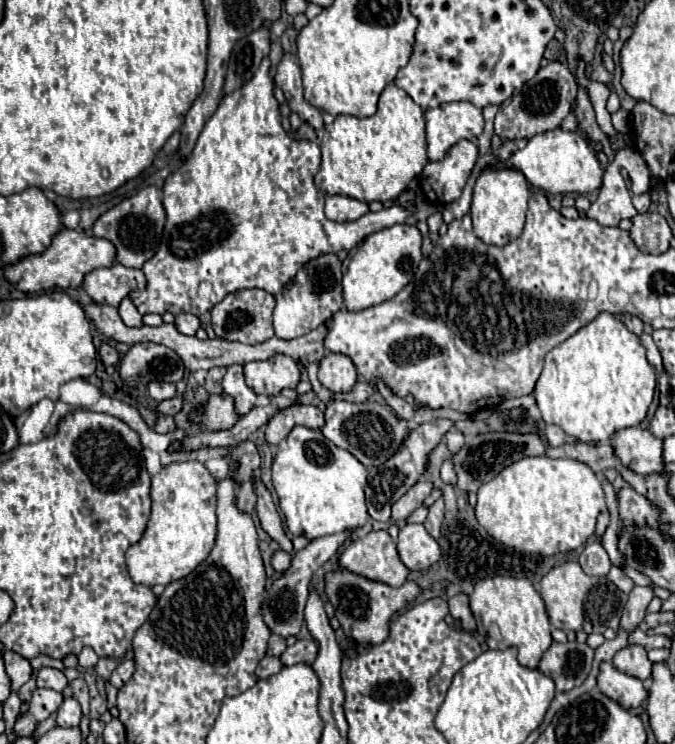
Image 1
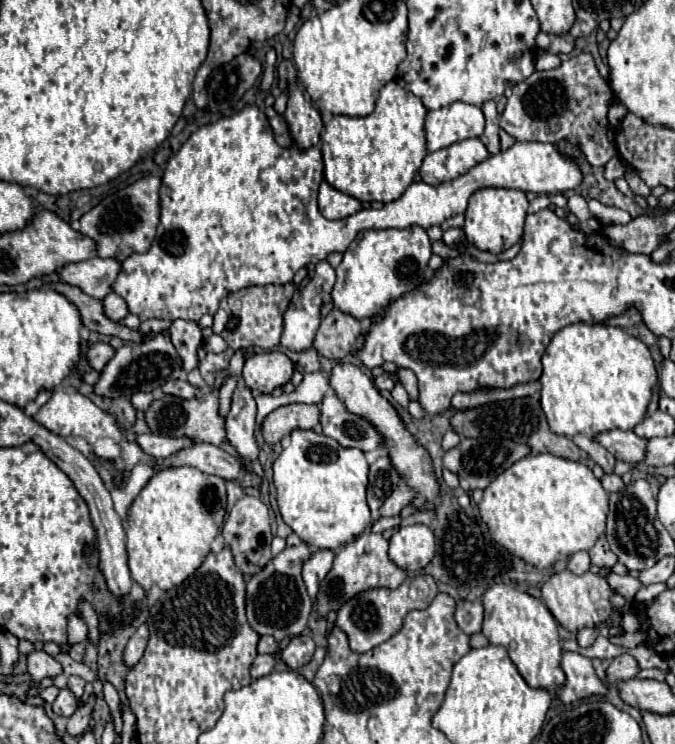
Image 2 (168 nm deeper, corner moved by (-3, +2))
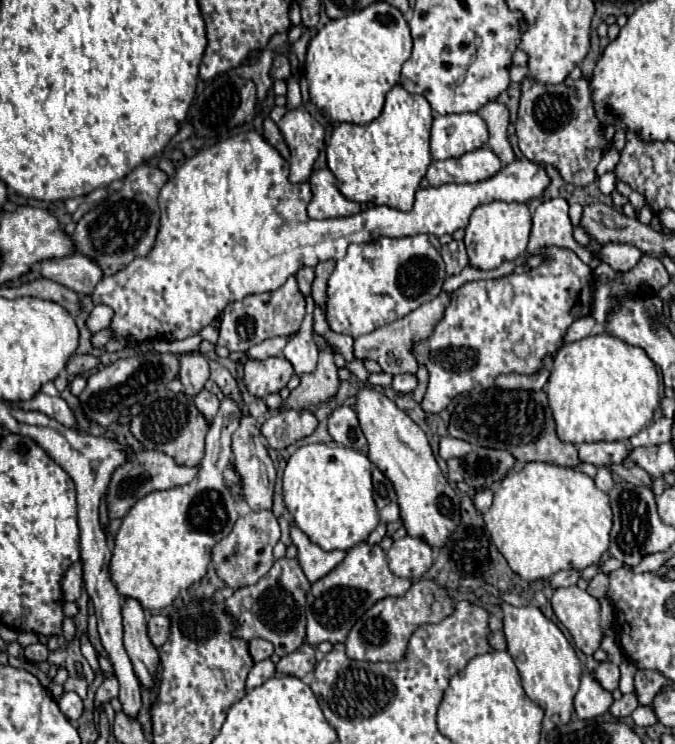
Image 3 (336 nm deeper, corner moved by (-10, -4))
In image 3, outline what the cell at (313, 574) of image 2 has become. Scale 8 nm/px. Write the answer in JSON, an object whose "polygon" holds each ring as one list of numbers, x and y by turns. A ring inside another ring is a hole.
{"polygon":[[295,524,291,526,291,540,297,546,297,560,311,584,327,576,345,558,345,552,341,550,325,552,317,544,309,542,309,538]]}

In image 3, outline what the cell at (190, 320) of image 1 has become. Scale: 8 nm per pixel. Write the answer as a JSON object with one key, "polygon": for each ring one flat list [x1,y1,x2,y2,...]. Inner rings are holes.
{"polygon":[[199,352,181,354,179,380,183,382,189,396,195,396,195,392,201,392,207,378,209,378,209,362,203,354]]}

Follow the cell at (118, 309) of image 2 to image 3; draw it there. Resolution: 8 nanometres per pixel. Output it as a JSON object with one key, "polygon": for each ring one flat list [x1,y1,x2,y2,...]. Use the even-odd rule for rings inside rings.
{"polygon":[[105,304,95,306,93,312,91,312,91,316,89,316,89,320,87,320,89,330,91,330,91,332,99,332,99,330,107,328,107,326,111,324,111,320,113,320,113,314,115,314,115,312,113,312,111,306,105,306]]}

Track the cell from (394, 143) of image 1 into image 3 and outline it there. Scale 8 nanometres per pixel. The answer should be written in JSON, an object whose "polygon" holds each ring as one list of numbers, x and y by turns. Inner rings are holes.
{"polygon":[[393,86,387,94,385,108,379,118,375,118,369,124,339,124,333,130,333,136,327,144,327,162,329,170,337,178,339,192,359,204,381,204,395,210,411,210,415,202,415,192,427,172,427,166,431,164,431,150,429,150,429,136,431,136,431,122,433,122,433,110,427,104,427,100,419,94,409,94,403,86]]}

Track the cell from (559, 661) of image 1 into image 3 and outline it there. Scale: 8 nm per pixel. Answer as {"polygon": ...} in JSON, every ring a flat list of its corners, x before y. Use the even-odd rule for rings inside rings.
{"polygon":[[585,672,581,676,581,688,575,696,575,712,579,718,595,718,599,714,605,714,609,706,613,704,611,692,607,692,593,674]]}

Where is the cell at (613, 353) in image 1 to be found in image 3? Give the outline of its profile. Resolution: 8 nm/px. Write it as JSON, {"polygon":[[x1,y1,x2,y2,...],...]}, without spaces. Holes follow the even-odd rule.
{"polygon":[[611,334,587,336,583,340,565,344,551,368,551,376,547,382,549,408,553,412,557,424,557,436,563,442,583,444,583,442,599,442,599,440,629,440,635,432,643,430,651,420,653,412,659,404,659,376,653,360,647,356,643,348,631,346]]}

